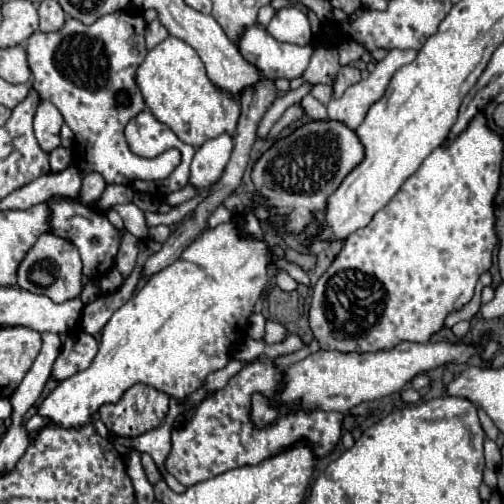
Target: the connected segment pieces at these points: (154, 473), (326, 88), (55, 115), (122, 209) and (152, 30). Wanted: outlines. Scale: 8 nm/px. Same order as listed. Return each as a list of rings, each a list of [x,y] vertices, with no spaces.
[[[141,454],[141,462],[143,462],[143,468],[145,468],[145,474],[147,474],[149,482],[151,482],[151,484],[159,482],[159,480],[161,480],[161,474],[159,474],[159,470],[157,470],[157,466],[155,466],[153,458],[151,458],[151,456]]]
[[[315,84],[315,86],[313,86],[313,90],[311,90],[311,94],[313,94],[313,96],[315,96],[319,102],[327,104],[327,102],[331,100],[333,88],[331,88],[329,84]]]
[[[41,102],[35,114],[35,136],[45,152],[59,146],[59,130],[63,126],[63,116],[59,108],[51,102]]]
[[[133,202],[131,204],[123,204],[123,206],[113,206],[113,210],[117,210],[119,216],[123,218],[127,232],[137,236],[139,240],[147,238],[147,224],[145,224],[143,212]]]
[[[153,20],[147,24],[147,30],[145,30],[145,38],[147,38],[147,50],[155,48],[159,42],[163,42],[165,38],[169,36],[167,28],[159,22],[159,20]]]

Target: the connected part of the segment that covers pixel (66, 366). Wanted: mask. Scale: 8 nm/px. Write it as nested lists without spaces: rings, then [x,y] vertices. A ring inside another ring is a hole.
[[[73,332],[67,336],[61,354],[53,366],[53,378],[65,380],[81,370],[87,370],[97,356],[97,340],[85,332]]]

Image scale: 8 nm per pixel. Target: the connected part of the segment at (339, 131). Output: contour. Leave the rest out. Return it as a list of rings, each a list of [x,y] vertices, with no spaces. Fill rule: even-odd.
[[[309,122],[305,126],[301,126],[299,130],[295,130],[291,136],[277,140],[255,164],[253,168],[253,182],[257,192],[267,198],[267,204],[273,206],[273,212],[277,214],[285,214],[287,226],[283,228],[285,232],[303,232],[305,224],[311,220],[315,210],[325,210],[327,198],[339,188],[341,180],[363,160],[363,146],[359,142],[359,138],[355,136],[355,132],[347,126],[341,126],[341,122]]]

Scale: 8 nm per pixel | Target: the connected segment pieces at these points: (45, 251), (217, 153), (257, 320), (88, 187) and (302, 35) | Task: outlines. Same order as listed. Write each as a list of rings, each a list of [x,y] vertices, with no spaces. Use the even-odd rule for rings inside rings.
[[[51,232],[41,234],[39,240],[33,244],[33,248],[25,254],[17,276],[19,276],[17,284],[23,290],[29,290],[33,294],[45,294],[53,302],[73,300],[81,294],[81,288],[83,288],[83,284],[81,284],[81,258],[79,258],[77,248],[69,240],[63,240]]]
[[[221,134],[209,142],[205,142],[197,152],[195,152],[195,158],[191,162],[191,178],[189,178],[189,184],[197,190],[205,190],[209,186],[213,186],[229,158],[231,158],[231,152],[233,152],[233,140],[229,138],[229,134]]]
[[[255,312],[255,314],[251,314],[251,318],[249,318],[249,332],[247,332],[251,338],[263,338],[263,334],[265,334],[265,318],[263,318],[263,314],[261,312]]]
[[[89,172],[83,176],[83,190],[81,194],[85,194],[85,198],[81,198],[81,202],[85,204],[93,204],[105,190],[107,182],[99,172]]]
[[[295,6],[277,10],[267,24],[267,30],[269,34],[273,34],[273,38],[291,44],[309,44],[313,38],[307,14]]]

